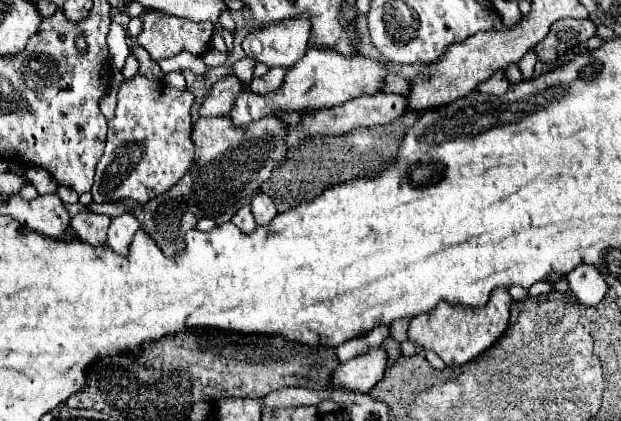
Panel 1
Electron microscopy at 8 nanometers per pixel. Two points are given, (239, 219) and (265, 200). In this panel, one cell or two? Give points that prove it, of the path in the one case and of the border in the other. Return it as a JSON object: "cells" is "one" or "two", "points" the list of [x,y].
{"cells":"two","points":[[249,203],[255,221],[257,222],[257,225]]}

